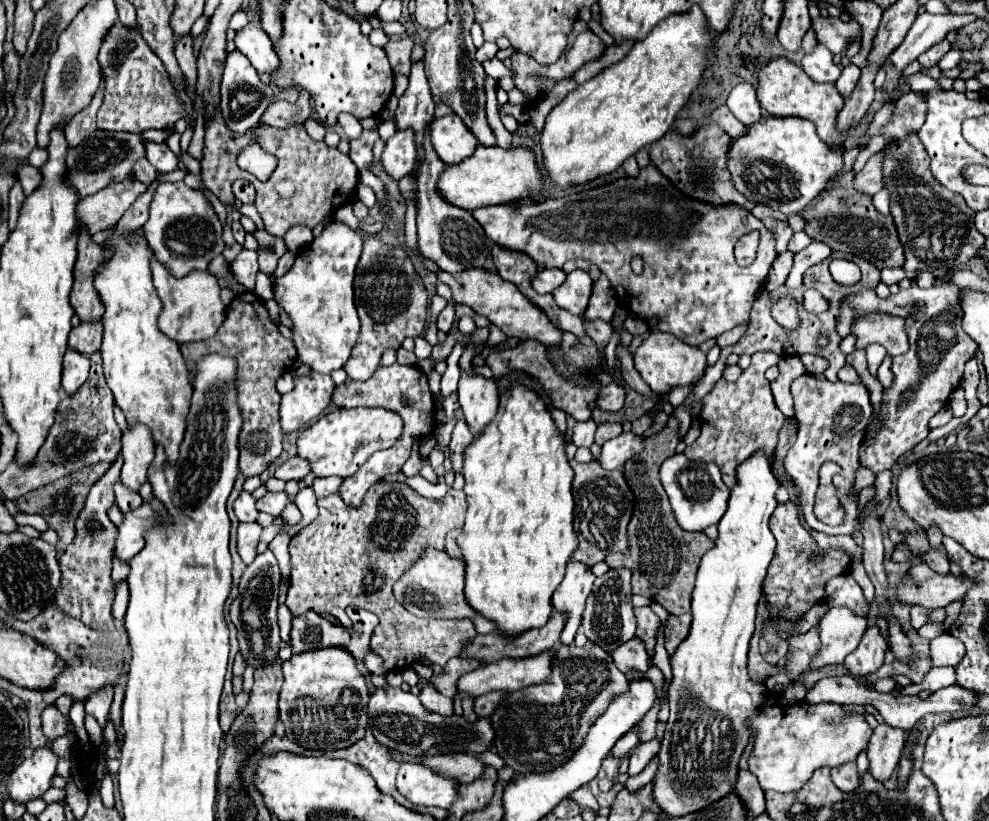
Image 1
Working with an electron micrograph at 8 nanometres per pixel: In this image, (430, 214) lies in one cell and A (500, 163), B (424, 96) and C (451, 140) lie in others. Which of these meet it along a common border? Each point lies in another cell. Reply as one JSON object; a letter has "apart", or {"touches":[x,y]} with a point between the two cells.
{"A":{"touches":[443,196]},"B":{"touches":[424,152]},"C":{"touches":[434,150]}}

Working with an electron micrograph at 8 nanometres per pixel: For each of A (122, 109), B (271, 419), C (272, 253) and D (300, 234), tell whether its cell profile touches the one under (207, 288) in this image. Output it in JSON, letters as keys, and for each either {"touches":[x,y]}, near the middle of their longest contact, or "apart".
{"A":"apart","B":{"touches":[209,337]},"C":"apart","D":"apart"}

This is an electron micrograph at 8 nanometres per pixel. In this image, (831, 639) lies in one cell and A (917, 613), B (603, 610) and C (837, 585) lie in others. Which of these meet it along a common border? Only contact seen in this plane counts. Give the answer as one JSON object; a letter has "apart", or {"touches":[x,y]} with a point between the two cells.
{"A":"apart","B":"apart","C":{"touches":[851,610]}}

